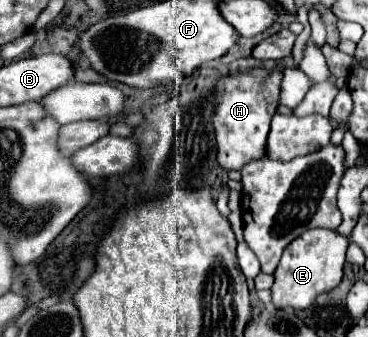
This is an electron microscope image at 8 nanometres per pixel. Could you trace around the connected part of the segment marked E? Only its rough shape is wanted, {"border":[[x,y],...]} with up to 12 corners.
{"border":[[312,229],[282,253],[276,309],[306,311],[342,281],[348,239]]}

